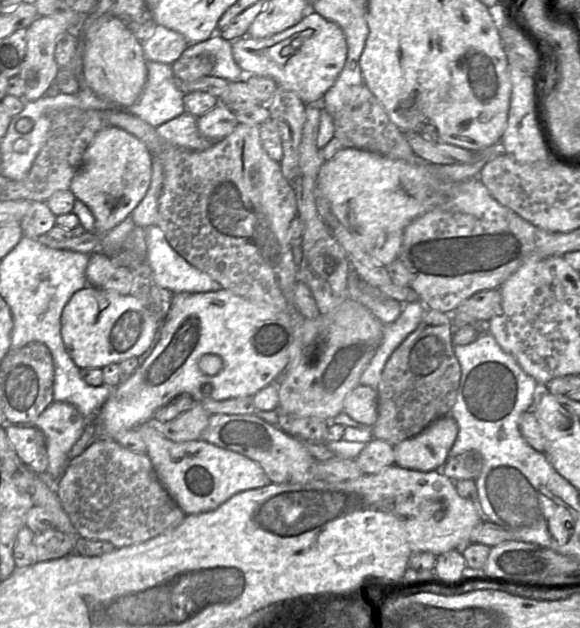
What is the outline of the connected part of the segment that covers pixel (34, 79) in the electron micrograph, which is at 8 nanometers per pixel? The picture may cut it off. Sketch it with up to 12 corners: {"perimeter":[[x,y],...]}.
{"perimeter":[[39,16],[27,28],[19,72],[25,101],[46,95],[60,70],[63,22]]}

